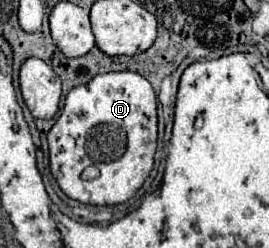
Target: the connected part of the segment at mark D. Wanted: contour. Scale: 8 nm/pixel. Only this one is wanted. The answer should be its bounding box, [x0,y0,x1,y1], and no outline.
[47,71,157,205]

